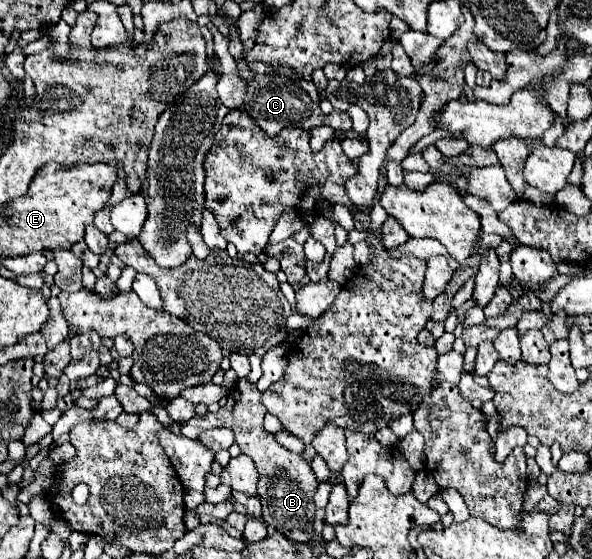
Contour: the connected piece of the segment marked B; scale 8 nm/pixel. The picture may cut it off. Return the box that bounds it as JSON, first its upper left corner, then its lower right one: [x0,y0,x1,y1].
[204,379,318,543]

